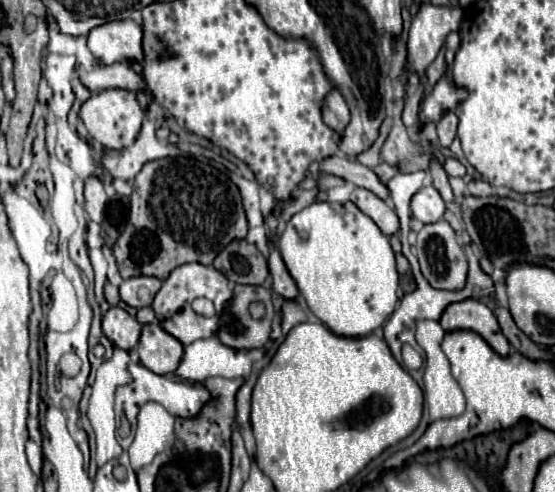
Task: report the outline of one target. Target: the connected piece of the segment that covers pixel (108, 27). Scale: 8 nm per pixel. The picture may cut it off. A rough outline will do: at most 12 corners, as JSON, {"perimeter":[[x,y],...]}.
{"perimeter":[[107,21],[87,35],[93,57],[143,61],[143,29]]}

